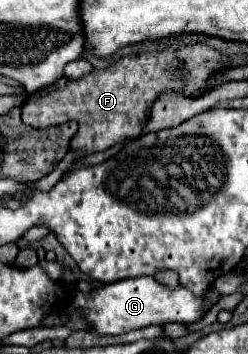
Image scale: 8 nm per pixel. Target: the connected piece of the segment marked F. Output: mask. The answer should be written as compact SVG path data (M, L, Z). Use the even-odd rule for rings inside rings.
M192 46L184 50L166 50L154 54L128 56L118 60L106 70L94 70L80 80L60 78L54 86L30 94L22 106L22 122L32 128L48 128L70 120L80 122L78 134L70 142L70 150L78 156L92 152L104 152L114 144L130 138L138 138L150 118L150 108L156 96L168 88L182 92L184 96L204 94L204 84L212 74L220 70L220 54L206 46ZM156 70L156 74L154 74ZM80 136L80 138L78 138Z

